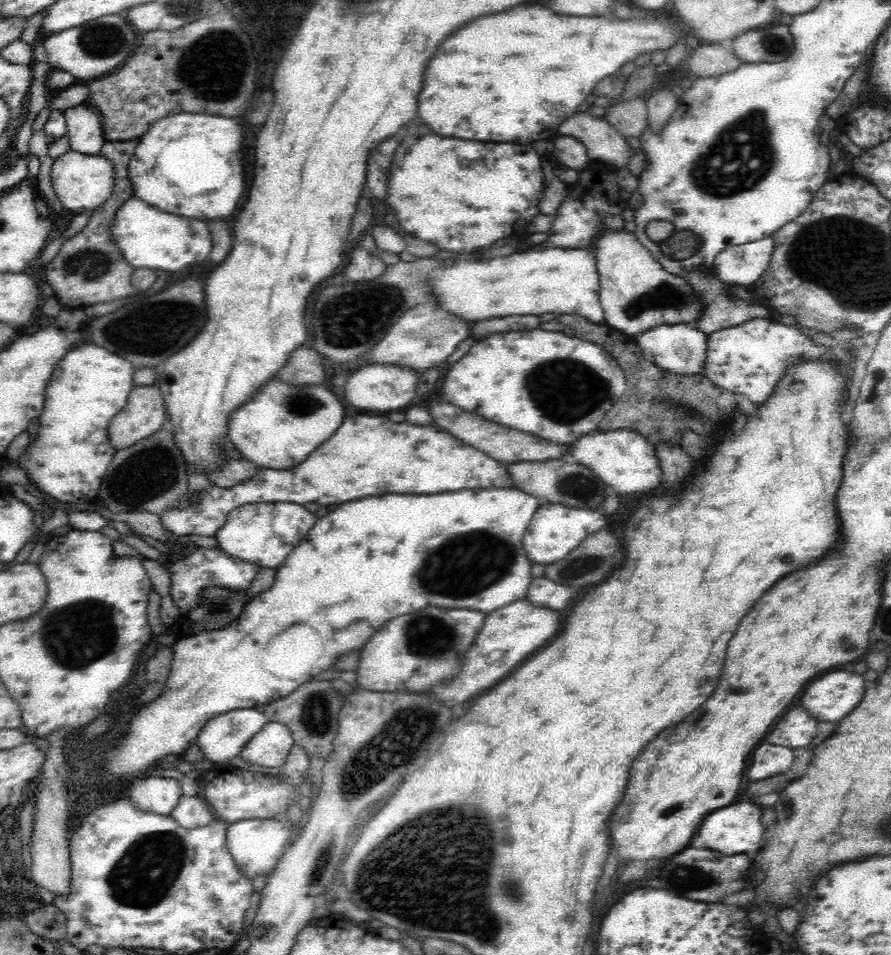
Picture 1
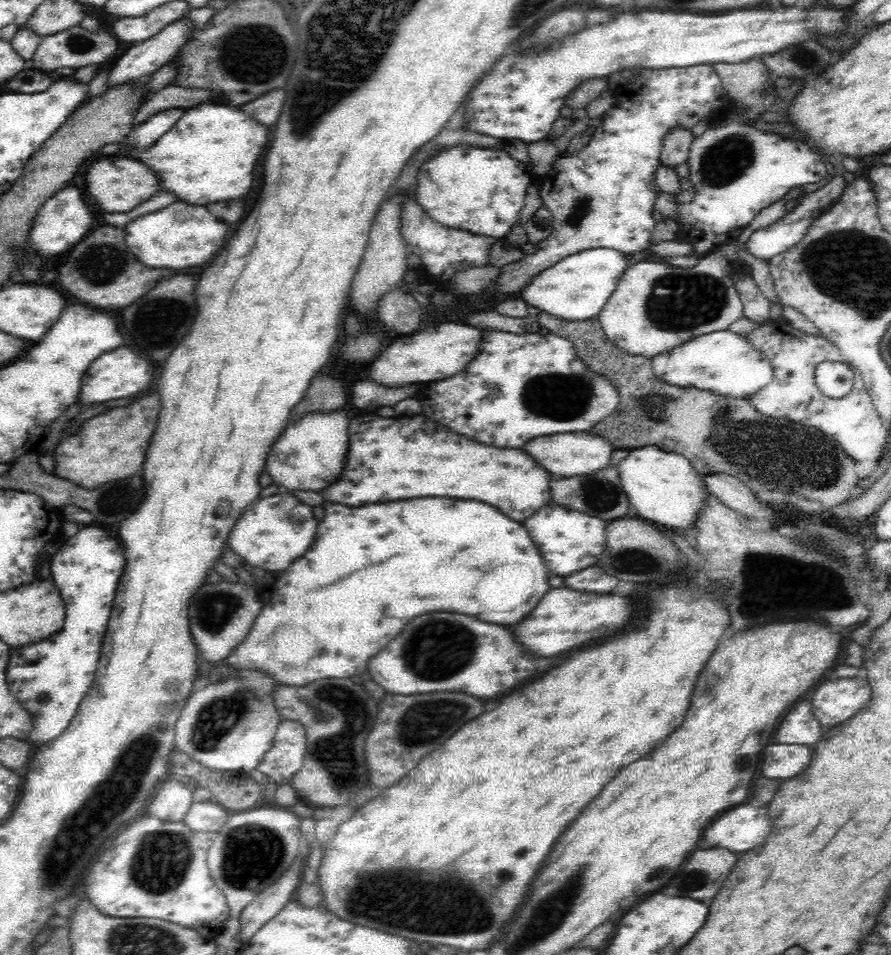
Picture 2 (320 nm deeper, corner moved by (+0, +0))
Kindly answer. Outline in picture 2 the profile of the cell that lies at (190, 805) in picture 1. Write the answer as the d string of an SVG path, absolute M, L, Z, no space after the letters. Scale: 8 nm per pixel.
M198 800L190 805L184 822L197 833L218 832L228 822L228 812L214 802Z

